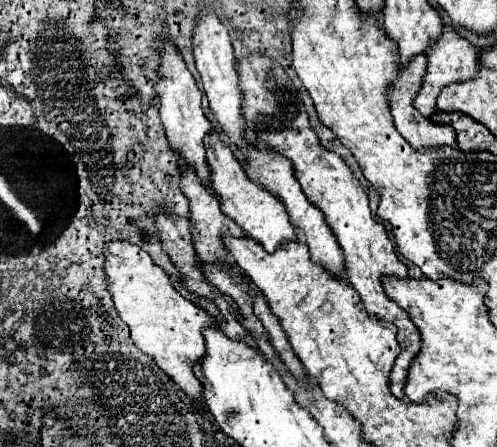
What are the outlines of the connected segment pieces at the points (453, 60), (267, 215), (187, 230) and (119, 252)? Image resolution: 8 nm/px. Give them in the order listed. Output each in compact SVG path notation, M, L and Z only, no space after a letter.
M443 26L443 28L445 30L443 30L441 40L437 44L433 44L431 48L427 48L427 52L425 52L427 60L429 60L429 68L427 68L427 76L423 78L423 88L419 90L419 96L415 98L415 108L427 118L431 118L437 112L437 96L441 94L441 90L445 86L449 86L451 82L471 80L481 70L479 52L465 38L461 38L453 28L449 28L449 26Z
M213 130L207 140L205 140L205 150L207 150L207 160L211 166L211 180L213 180L213 188L215 194L219 196L221 202L221 210L223 214L227 214L237 226L241 226L247 236L251 236L253 240L257 240L269 254L275 252L275 248L279 244L285 242L297 242L297 232L289 222L289 216L285 212L285 206L279 198L275 198L273 194L269 194L267 190L259 188L257 184L253 184L247 174L243 172L239 160L233 156L231 148L225 146L217 132Z
M159 214L157 216L157 228L161 232L161 242L165 252L169 252L171 260L177 264L181 278L185 286L205 298L215 298L215 296L225 296L223 292L217 292L215 286L207 284L203 278L205 274L197 266L197 258L193 258L193 232L191 232L191 222L187 218L171 216L171 214Z
M111 242L105 248L105 272L119 318L129 326L131 340L147 352L157 366L195 402L203 400L203 384L195 376L195 364L205 356L203 330L215 326L215 318L199 304L183 298L165 274L139 246Z

